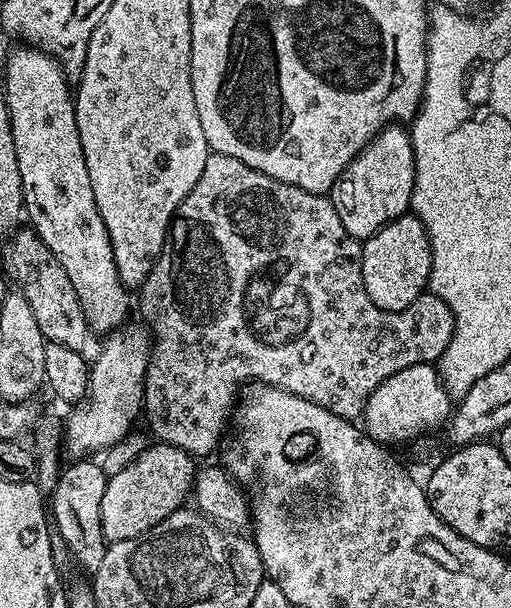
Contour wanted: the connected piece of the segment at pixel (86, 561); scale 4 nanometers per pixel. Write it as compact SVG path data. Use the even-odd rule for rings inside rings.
M96 459L73 460L71 462L72 466L69 469L67 466L61 472L58 483L52 488L50 494L50 500L52 500L50 521L54 526L55 536L59 540L60 537L64 540L61 541L63 548L67 549L73 562L88 575L98 571L98 566L102 564L102 555L106 555L108 550L108 545L102 535L100 511L102 495L106 491L109 474L104 473L103 467L94 460ZM54 524L56 524L56 529Z

